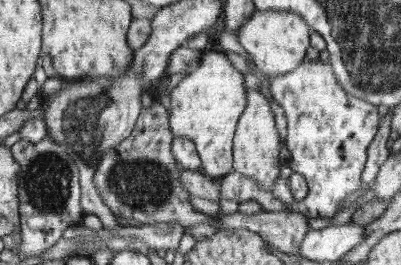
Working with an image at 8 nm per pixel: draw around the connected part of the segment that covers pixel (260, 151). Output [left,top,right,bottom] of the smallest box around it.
[233,89,282,191]

